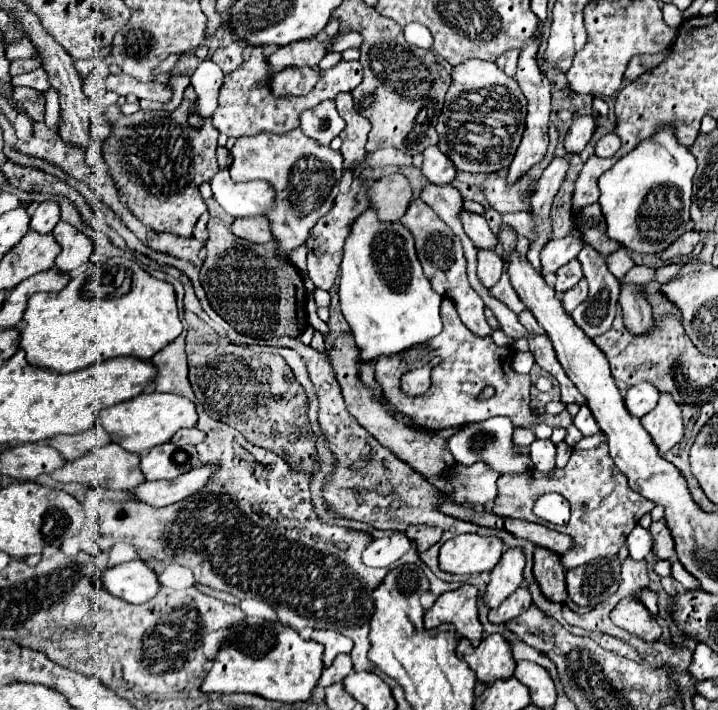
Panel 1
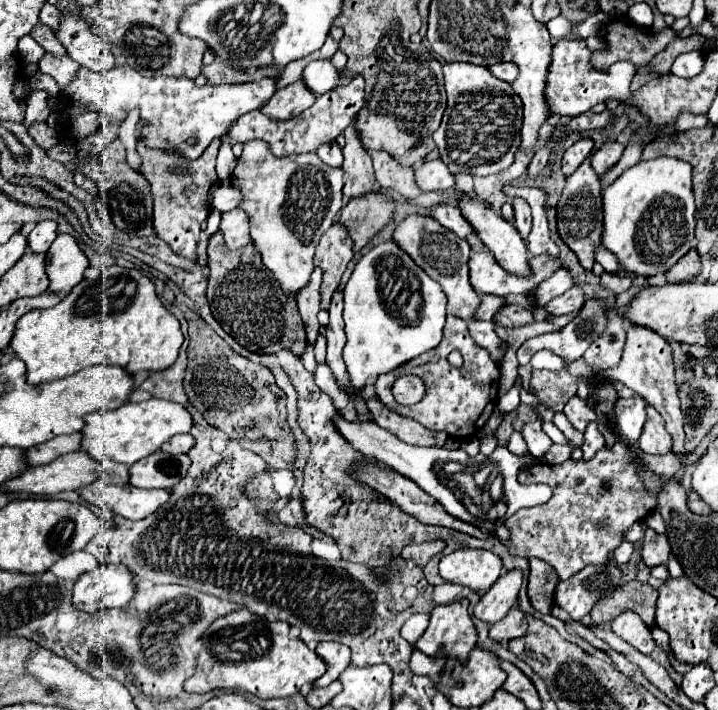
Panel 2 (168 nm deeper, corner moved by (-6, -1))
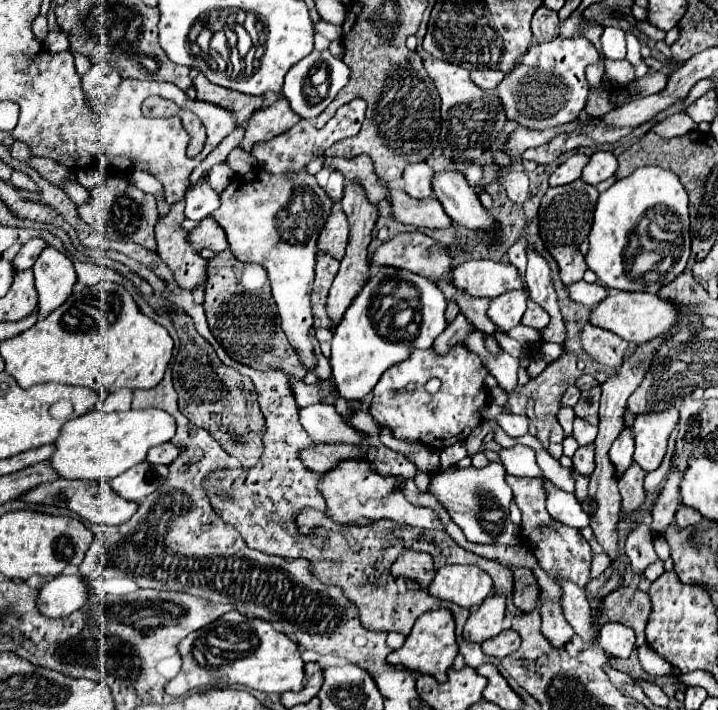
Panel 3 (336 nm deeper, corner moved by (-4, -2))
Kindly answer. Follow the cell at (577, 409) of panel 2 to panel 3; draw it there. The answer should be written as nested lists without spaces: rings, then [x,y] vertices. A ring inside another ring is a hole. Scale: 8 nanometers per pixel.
[[[575,418],[575,420],[573,420],[573,436],[575,436],[575,440],[579,442],[579,446],[591,444],[591,442],[595,440],[595,436],[597,436],[597,426],[589,424],[589,422],[583,420],[583,418]]]

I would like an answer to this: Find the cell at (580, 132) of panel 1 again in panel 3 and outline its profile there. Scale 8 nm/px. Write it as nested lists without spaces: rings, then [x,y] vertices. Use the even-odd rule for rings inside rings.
[[[573,154],[569,156],[561,166],[557,166],[557,170],[551,174],[549,178],[549,184],[551,186],[563,186],[563,184],[569,184],[577,178],[581,178],[581,170],[585,168],[585,164],[589,162],[589,156],[585,154]]]

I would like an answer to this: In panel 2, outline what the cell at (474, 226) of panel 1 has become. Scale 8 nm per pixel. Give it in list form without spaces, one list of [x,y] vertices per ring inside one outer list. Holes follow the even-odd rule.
[[[441,203],[437,207],[431,209],[429,213],[435,221],[439,221],[445,229],[457,233],[459,237],[467,237],[467,235],[473,235],[473,227],[465,221],[465,217],[461,215],[461,211],[457,209],[457,205],[451,205],[451,203]]]

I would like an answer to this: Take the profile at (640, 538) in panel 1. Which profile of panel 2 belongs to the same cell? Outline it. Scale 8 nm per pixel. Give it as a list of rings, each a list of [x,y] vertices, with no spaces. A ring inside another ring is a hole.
[[[623,541],[623,543],[613,551],[613,561],[615,561],[617,565],[623,565],[623,563],[627,563],[627,561],[631,559],[631,553],[633,553],[633,543]]]

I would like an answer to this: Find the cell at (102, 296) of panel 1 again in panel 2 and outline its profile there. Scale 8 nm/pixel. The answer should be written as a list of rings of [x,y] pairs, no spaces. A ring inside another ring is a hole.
[[[113,265],[97,281],[89,283],[83,279],[73,291],[51,309],[35,309],[25,313],[11,337],[11,349],[27,365],[27,381],[31,385],[49,383],[55,379],[69,377],[85,367],[93,365],[119,365],[129,375],[139,371],[165,371],[179,355],[183,343],[183,333],[175,315],[171,315],[159,301],[155,285],[143,277],[137,269],[123,269]]]

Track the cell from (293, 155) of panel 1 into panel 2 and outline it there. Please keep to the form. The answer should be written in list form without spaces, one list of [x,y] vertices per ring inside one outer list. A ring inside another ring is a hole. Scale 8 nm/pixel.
[[[257,139],[257,141],[243,143],[243,153],[237,159],[237,167],[233,169],[231,185],[243,195],[239,209],[243,209],[249,215],[249,223],[251,223],[249,235],[255,249],[261,253],[263,265],[269,271],[273,271],[281,289],[285,289],[285,295],[297,297],[299,291],[309,283],[309,277],[315,269],[313,255],[319,237],[333,225],[339,209],[343,207],[341,201],[343,169],[329,169],[315,153],[287,155],[279,159],[269,151],[265,141]]]

